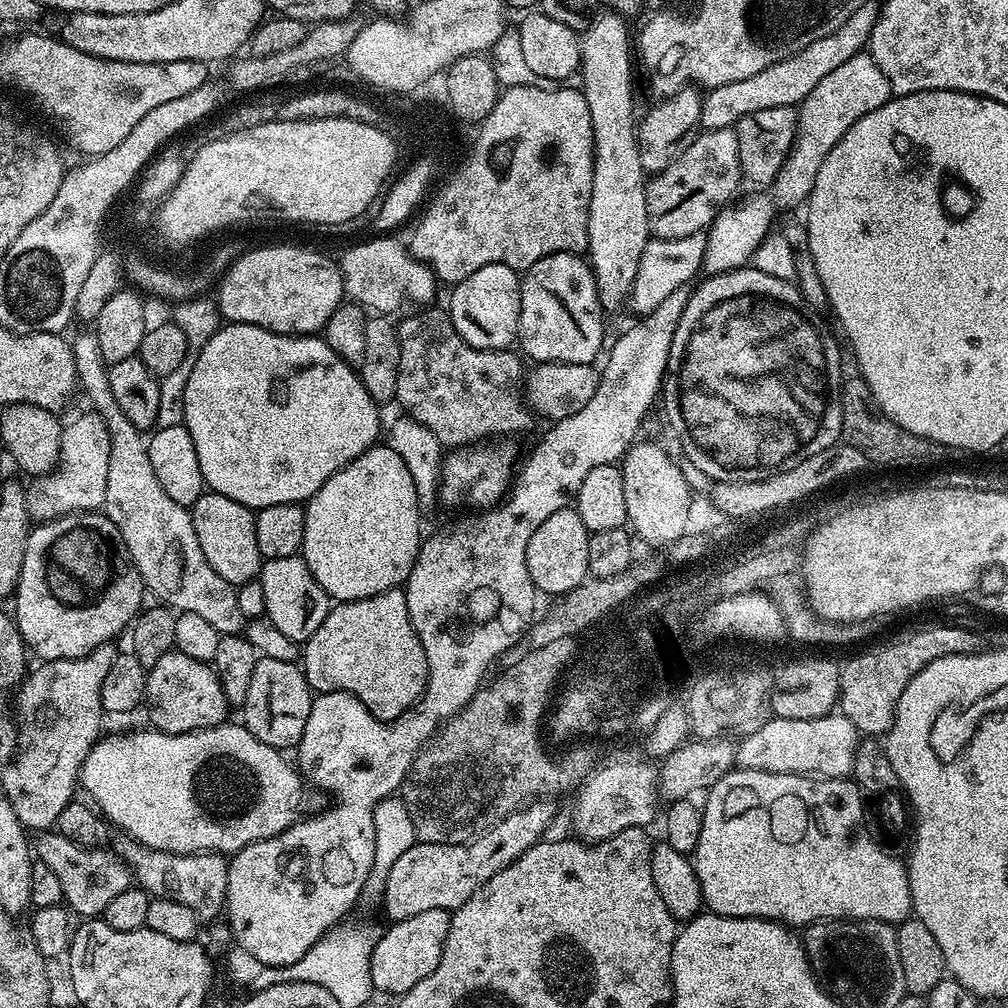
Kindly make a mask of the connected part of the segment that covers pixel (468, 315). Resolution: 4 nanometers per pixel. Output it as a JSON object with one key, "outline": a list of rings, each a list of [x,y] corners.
{"outline":[[[505,264],[482,266],[457,284],[451,285],[446,311],[454,330],[470,346],[482,350],[508,350],[517,343],[520,331],[521,273]]]}

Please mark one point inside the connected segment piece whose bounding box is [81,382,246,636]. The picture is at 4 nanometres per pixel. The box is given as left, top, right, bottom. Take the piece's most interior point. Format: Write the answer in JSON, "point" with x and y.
{"point":[159,535]}

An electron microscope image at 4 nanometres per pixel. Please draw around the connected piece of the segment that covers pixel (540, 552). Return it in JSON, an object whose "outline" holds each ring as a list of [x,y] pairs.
{"outline":[[[572,506],[550,514],[550,518],[546,518],[546,522],[534,530],[526,546],[526,570],[537,593],[544,595],[545,592],[550,598],[557,598],[585,581],[589,575],[589,535],[586,526],[582,526],[582,518],[578,518],[576,509]]]}

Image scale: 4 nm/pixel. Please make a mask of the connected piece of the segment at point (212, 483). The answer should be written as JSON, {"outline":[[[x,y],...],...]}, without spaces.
{"outline":[[[231,322],[225,323],[220,329],[215,332],[211,338],[204,343],[203,348],[199,349],[198,355],[192,360],[192,369],[190,370],[190,378],[186,382],[186,394],[184,395],[184,427],[190,430],[190,438],[194,438],[194,450],[198,450],[198,466],[202,466],[202,478],[205,485],[211,491],[218,492],[226,498],[234,498],[242,506],[253,510],[259,510],[266,506],[278,506],[279,504],[298,504],[303,505],[305,502],[311,500],[315,492],[327,482],[331,476],[333,476],[338,469],[342,466],[346,466],[354,458],[358,458],[367,448],[372,447],[377,443],[382,436],[382,424],[380,428],[380,412],[375,400],[372,400],[366,390],[364,383],[360,381],[359,371],[351,363],[348,363],[341,359],[341,357],[334,352],[327,345],[327,342],[319,335],[314,336],[280,336],[277,332],[271,332],[269,328],[259,328],[253,324],[233,324]]]}

